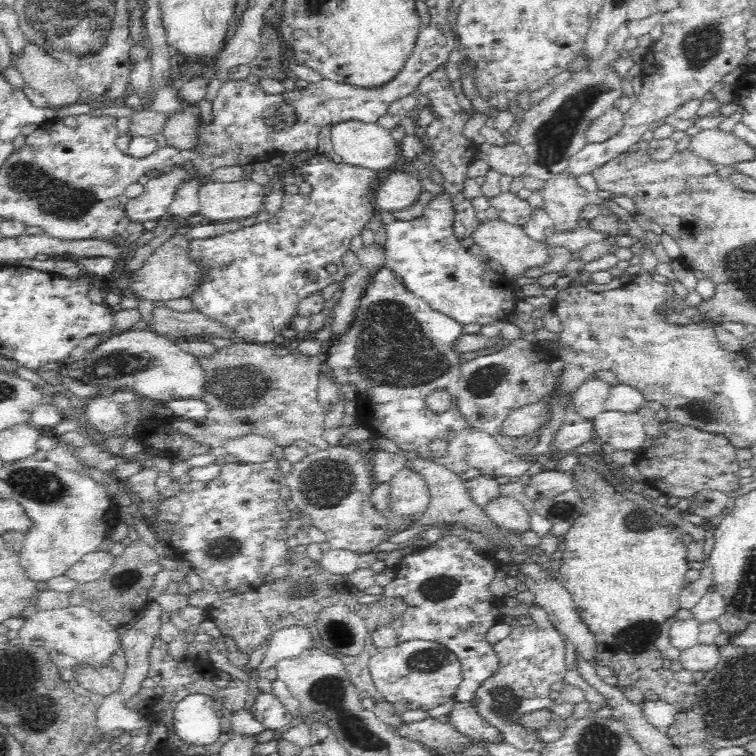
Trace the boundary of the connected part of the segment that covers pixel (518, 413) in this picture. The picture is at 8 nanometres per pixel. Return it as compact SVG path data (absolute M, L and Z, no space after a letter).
M545 401L516 409L507 416L499 431L510 439L518 439L523 435L531 434L538 428L543 417L550 416L550 410L549 403Z

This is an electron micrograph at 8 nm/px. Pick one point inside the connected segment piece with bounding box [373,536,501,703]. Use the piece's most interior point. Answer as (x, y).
(448, 584)

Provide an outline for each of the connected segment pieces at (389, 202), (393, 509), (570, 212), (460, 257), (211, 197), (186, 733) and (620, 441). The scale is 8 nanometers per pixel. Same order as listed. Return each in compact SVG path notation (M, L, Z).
M396 171L386 174L387 179L376 186L374 205L377 210L384 210L394 214L398 210L406 210L416 204L422 196L422 184L408 172Z
M404 467L392 478L389 513L404 517L420 515L429 508L431 500L427 478L415 468Z
M557 174L542 187L543 207L553 220L554 231L560 234L577 231L581 212L588 204L600 204L596 192L582 189L574 177Z
M445 194L432 199L421 219L413 221L394 220L386 228L386 243L382 266L392 271L397 283L413 296L421 298L439 313L451 316L460 324L480 324L486 326L496 320L508 319L515 311L515 303L519 299L518 290L513 280L508 280L504 273L493 271L486 262L476 257L469 249L462 246L459 238L452 232L452 207L446 201Z
M247 178L239 181L201 179L198 186L198 221L242 221L262 209L267 187Z
M191 694L179 702L173 712L177 735L188 744L204 746L215 743L222 733L213 706L213 697L205 694Z
M602 411L592 421L594 437L598 437L602 444L611 444L615 450L633 450L640 453L644 449L644 440L646 440L646 431L644 431L643 414L624 414L614 411Z

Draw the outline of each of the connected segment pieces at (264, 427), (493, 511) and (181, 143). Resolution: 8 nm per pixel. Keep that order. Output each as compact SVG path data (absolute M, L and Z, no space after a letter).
M233 342L230 347L220 349L214 356L199 358L199 363L206 369L210 380L207 395L203 398L210 407L207 417L200 423L172 417L172 423L182 434L190 434L194 440L212 448L226 447L228 441L256 434L283 447L296 444L296 440L306 440L319 449L326 449L328 442L321 437L325 430L326 410L316 401L318 374L325 362L323 356L308 356L299 352L278 356L272 345Z
M500 496L485 510L492 521L512 534L522 534L531 530L531 516L520 502Z
M186 105L176 112L170 112L162 126L162 136L166 139L167 146L178 149L189 148L197 140L197 124L199 118L188 111Z

